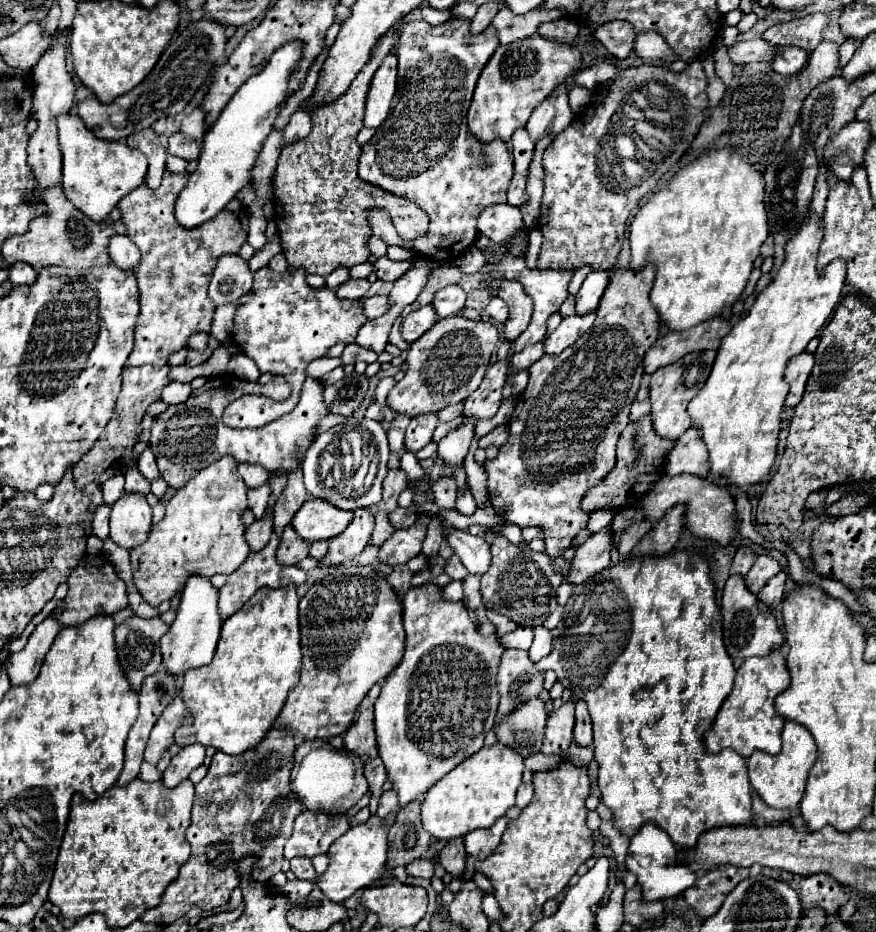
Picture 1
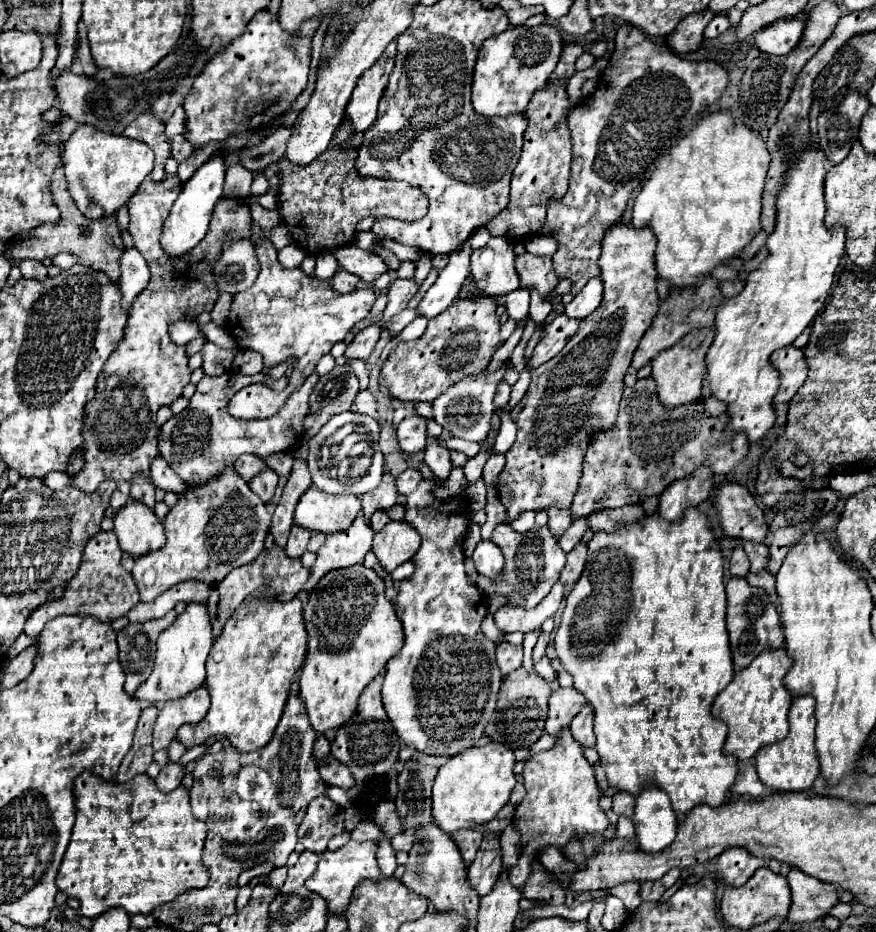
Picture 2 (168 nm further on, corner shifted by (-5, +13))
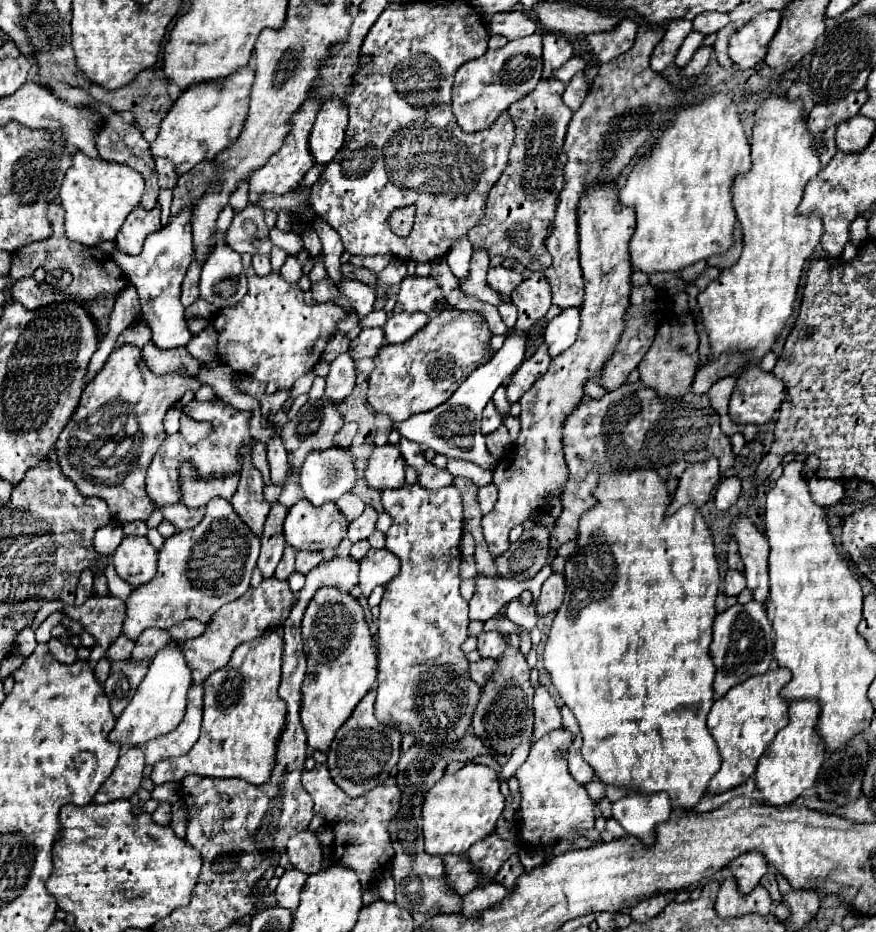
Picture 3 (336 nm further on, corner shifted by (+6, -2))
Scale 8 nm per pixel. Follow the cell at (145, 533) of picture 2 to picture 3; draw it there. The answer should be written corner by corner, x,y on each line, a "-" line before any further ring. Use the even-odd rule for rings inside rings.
127,536
113,554
117,574
131,586
141,586
153,580
157,572
157,552
147,538

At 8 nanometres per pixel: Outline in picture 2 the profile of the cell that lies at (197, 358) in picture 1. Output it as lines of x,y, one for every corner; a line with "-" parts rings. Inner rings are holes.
206,341
202,347
202,355
204,355
204,373
206,375
222,375
232,367
234,361
234,351
232,349
222,349
218,345
214,345
212,341

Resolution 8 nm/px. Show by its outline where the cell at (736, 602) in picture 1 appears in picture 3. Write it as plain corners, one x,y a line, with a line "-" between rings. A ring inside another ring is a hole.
751,600
749,604
735,604
729,610
717,614
709,654
717,670
713,682
715,696
725,696
729,688
745,682
749,676
765,674
773,662
773,628
767,620
765,606

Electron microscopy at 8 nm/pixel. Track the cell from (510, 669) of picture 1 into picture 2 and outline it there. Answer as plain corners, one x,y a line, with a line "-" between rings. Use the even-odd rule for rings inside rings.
498,643
496,649
496,661
502,671
502,675
508,675
522,667
522,645
510,645
510,643

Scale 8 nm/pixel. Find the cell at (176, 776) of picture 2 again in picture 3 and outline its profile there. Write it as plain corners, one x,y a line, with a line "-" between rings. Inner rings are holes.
167,802
159,804
159,808
153,812
153,822
169,826
169,822
171,822
171,806

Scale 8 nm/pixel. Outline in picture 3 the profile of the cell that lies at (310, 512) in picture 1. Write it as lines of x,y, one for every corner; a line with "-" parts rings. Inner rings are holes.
301,500
289,508
285,540
295,550
335,550
343,538
341,518
327,518
327,502
323,506
313,506
309,500

